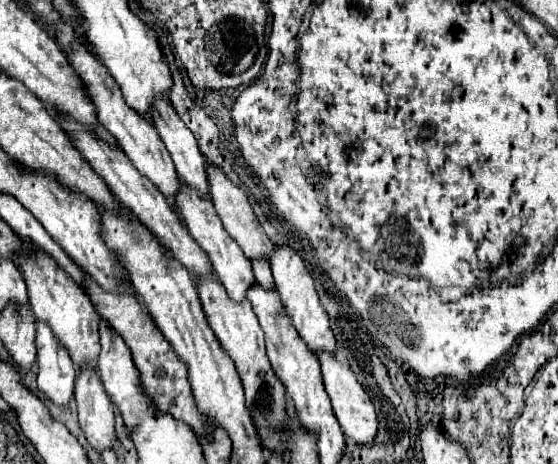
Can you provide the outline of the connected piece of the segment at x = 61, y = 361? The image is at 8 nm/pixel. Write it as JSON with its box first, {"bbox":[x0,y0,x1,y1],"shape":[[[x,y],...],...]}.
{"bbox":[36,324,76,408],"shape":[[[36,324],[36,348],[38,348],[38,388],[56,406],[70,408],[74,398],[76,368],[70,364],[70,356],[54,344],[50,328],[46,324]]]}

